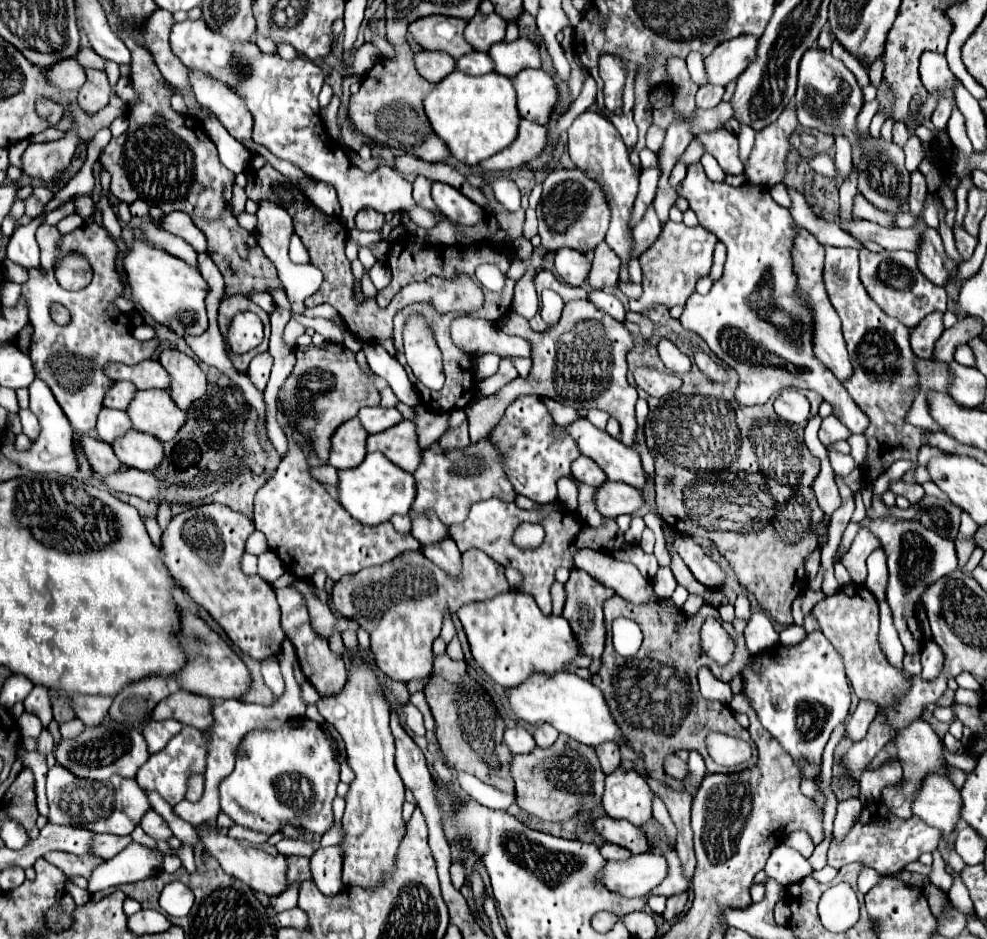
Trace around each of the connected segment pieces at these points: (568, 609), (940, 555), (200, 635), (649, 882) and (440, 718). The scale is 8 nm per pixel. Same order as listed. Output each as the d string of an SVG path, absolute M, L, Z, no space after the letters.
M574 569L570 573L570 579L566 581L566 605L562 617L568 619L572 625L572 631L576 633L576 639L582 645L582 655L588 655L592 659L600 659L604 651L604 639L606 639L606 627L604 627L604 615L602 615L602 605L606 599L610 599L614 593L612 589L600 585L594 577L590 577L586 571Z
M880 519L880 521L862 521L862 523L850 523L842 535L840 547L834 555L834 561L840 557L840 553L846 553L858 527L864 525L868 529L874 529L876 537L882 541L882 547L888 557L888 571L890 571L890 581L888 581L888 605L894 615L894 625L900 635L900 641L906 649L906 653L918 653L922 649L922 631L916 619L916 603L920 601L920 595L940 577L946 577L958 567L958 557L954 549L954 541L942 539L936 535L932 529L924 527L920 521L902 521L902 519Z
M182 609L182 629L180 629L182 647L188 653L186 667L174 675L182 689L190 693L200 693L210 699L240 699L252 685L252 677L244 661L232 651L232 647L214 633L200 617Z
M642 853L632 855L628 861L608 861L600 875L608 889L628 897L640 897L652 891L668 875L668 861L664 855Z
M464 675L464 679L466 681L458 685L446 679L432 679L424 687L426 701L436 721L436 739L444 755L444 761L448 767L456 771L468 771L476 775L480 781L500 791L514 791L512 775L508 773L510 751L502 739L504 729L506 729L504 719L498 713L486 689L470 675Z

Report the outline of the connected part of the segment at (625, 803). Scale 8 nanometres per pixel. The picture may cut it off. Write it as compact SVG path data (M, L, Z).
M616 769L606 777L602 805L612 819L626 819L632 825L644 825L654 819L652 799L652 789L636 771L624 773L622 769Z

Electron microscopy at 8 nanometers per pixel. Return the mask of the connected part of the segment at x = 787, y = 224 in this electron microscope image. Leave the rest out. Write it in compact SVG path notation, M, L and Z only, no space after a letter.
M692 163L688 167L688 173L684 181L676 187L676 191L680 197L688 199L690 209L698 217L698 223L710 233L714 233L718 241L722 241L728 249L728 259L724 265L722 279L718 279L712 285L708 295L690 295L678 321L686 331L694 331L696 335L700 335L716 357L720 357L724 363L728 363L732 369L738 371L740 383L736 389L736 399L742 405L756 405L756 403L766 403L770 395L786 387L810 389L820 393L824 401L832 405L834 415L852 433L862 433L864 425L868 425L868 417L864 417L864 413L856 409L844 385L812 353L812 317L804 301L792 297L792 289L796 289L796 275L792 273L792 257L790 257L792 237L794 237L794 229L792 229L794 221L790 217L790 211L774 203L774 199L768 193L768 187L764 185L744 183L740 187L730 187L726 183L710 181L702 169L702 163Z

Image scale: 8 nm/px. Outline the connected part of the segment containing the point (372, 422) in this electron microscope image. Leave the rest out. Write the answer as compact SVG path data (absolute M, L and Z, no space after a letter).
M364 407L360 409L358 417L364 429L368 429L368 433L380 433L402 421L402 415L398 409L384 409L384 407Z

